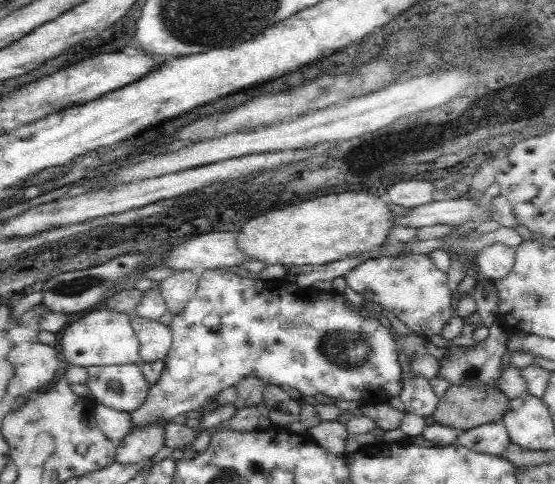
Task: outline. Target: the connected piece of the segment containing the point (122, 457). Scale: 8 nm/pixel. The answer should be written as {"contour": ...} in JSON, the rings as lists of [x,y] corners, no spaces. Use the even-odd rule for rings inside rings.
{"contour":[[[164,422],[145,428],[134,428],[118,443],[115,461],[120,464],[141,464],[164,447]]]}

